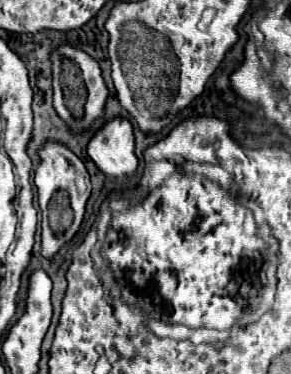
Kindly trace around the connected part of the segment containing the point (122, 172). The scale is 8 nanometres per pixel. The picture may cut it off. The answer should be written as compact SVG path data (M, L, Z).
M128 119L108 121L88 143L88 155L96 167L112 179L128 179L138 169L134 133Z

